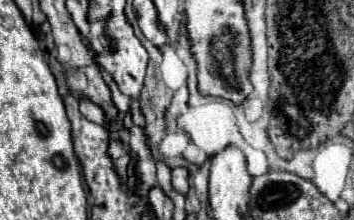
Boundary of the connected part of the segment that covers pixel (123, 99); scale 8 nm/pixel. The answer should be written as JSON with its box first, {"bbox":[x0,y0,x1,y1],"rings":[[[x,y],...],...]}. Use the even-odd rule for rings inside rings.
{"bbox":[99,66,129,114],"rings":[[[99,66],[99,72],[101,72],[101,76],[103,76],[103,80],[105,80],[105,84],[109,86],[109,90],[111,90],[111,98],[113,98],[113,104],[121,110],[121,112],[127,112],[129,114],[129,98],[125,96],[125,94],[121,94],[119,92],[119,88],[117,88],[117,84],[113,82],[113,78],[105,72],[105,70],[101,70],[101,66]]]}

